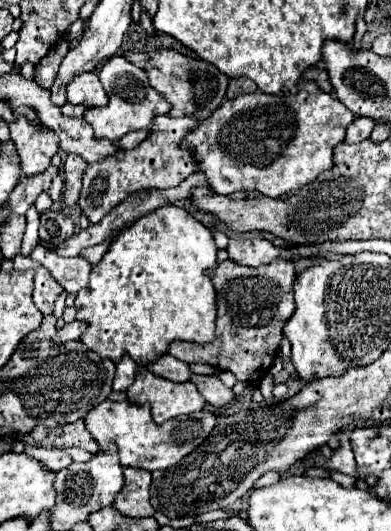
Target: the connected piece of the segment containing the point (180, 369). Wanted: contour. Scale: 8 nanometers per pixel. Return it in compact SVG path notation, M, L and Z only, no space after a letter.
M170 354L160 356L156 362L148 364L148 370L154 372L156 376L172 380L172 382L190 382L190 378L192 378L190 366L174 356L170 356Z

